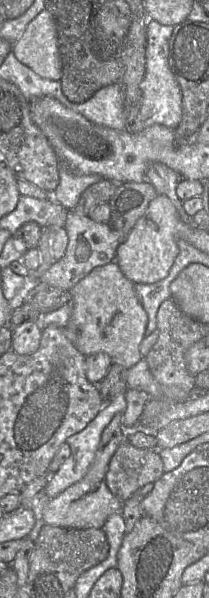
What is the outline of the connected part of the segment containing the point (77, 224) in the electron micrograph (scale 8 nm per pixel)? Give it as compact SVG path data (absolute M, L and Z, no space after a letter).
M73 210L68 211L64 227L69 239L65 254L40 276L39 281L71 291L95 267L115 260L116 249L121 242L121 237L110 223L96 222L90 216L77 214Z

